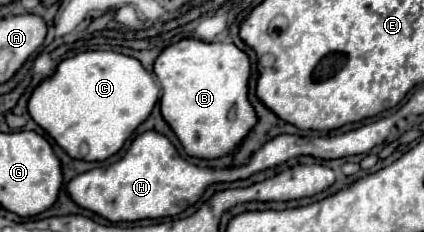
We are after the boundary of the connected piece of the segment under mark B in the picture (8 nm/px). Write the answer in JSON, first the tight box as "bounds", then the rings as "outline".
{"bounds":[154,39,258,157],"outline":[[[182,39],[160,53],[154,63],[154,73],[162,87],[160,111],[190,157],[224,157],[236,151],[254,129],[258,115],[248,97],[250,69],[250,57],[234,43]]]}

